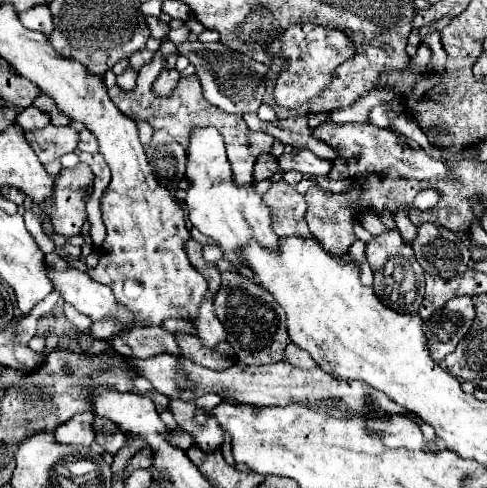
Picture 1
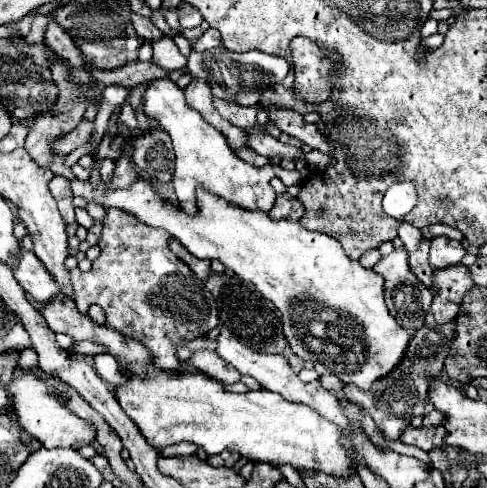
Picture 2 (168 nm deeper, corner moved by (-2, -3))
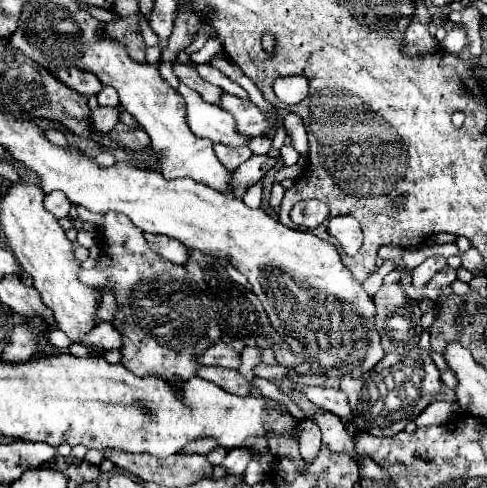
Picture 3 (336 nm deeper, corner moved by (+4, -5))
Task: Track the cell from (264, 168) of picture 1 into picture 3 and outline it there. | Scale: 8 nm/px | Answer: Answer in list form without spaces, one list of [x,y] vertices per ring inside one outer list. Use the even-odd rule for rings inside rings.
[[[214,144],[214,152],[218,156],[218,160],[228,168],[228,170],[236,170],[242,162],[246,162],[252,152],[248,146],[238,146],[238,148],[232,148],[232,146],[222,146],[222,144]]]

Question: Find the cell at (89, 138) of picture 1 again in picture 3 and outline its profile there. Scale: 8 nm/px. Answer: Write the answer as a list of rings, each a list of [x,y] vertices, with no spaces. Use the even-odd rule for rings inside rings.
[[[104,86],[104,90],[98,94],[98,104],[100,106],[118,106],[118,92],[110,86]]]

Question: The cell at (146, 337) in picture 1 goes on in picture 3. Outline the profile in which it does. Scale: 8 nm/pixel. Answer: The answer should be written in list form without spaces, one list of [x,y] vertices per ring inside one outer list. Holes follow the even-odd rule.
[[[220,342],[212,348],[208,348],[204,352],[204,356],[198,358],[200,362],[204,362],[206,366],[222,366],[222,368],[230,368],[230,370],[238,370],[242,364],[242,354],[236,352],[232,346]]]

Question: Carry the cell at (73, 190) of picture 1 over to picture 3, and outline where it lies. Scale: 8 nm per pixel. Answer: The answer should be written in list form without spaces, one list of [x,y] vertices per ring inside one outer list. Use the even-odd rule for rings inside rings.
[[[50,192],[44,196],[44,208],[52,212],[56,218],[68,216],[70,210],[70,200],[62,192]]]

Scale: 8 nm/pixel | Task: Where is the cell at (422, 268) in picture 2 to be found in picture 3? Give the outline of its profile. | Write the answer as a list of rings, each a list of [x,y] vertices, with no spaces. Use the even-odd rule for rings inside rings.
[[[446,266],[442,272],[438,272],[438,274],[430,280],[428,286],[424,286],[424,290],[418,292],[418,290],[414,288],[414,284],[410,284],[410,286],[406,288],[406,292],[408,292],[410,298],[430,298],[430,300],[436,302],[436,298],[438,298],[438,294],[442,292],[442,288],[450,286],[454,280],[456,280],[456,270],[450,268],[450,266]]]

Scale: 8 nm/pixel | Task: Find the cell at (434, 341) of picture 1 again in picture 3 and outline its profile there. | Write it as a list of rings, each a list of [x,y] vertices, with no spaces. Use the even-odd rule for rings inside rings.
[[[420,348],[386,354],[374,370],[362,374],[362,378],[352,378],[350,374],[340,378],[340,390],[348,396],[358,430],[372,436],[392,436],[404,430],[406,424],[414,422],[416,416],[434,400],[440,388],[440,372],[430,354]]]

